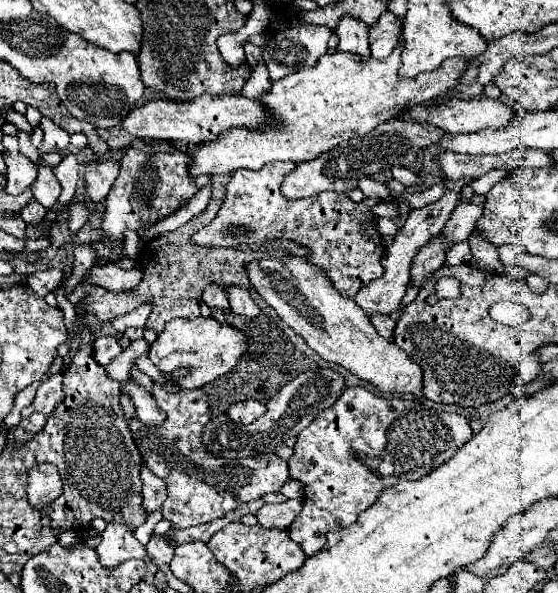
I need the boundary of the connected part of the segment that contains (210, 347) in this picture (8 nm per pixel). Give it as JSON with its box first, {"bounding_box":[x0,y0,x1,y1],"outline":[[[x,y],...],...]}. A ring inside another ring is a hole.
{"bounding_box":[148,317,248,389],"outline":[[[204,317],[174,319],[150,345],[148,357],[154,365],[162,369],[162,373],[174,373],[176,369],[186,369],[188,373],[178,379],[178,385],[182,389],[198,389],[218,379],[220,375],[228,373],[236,365],[240,353],[244,353],[246,343],[248,341],[244,341],[244,333],[240,333],[230,325],[220,325],[216,319],[204,319]]]}

